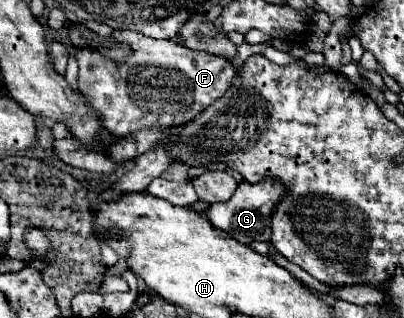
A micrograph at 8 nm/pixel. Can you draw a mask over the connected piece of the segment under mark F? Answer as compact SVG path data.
M114 31L114 39L128 43L134 49L134 55L122 65L102 57L100 53L76 53L80 65L78 89L86 97L88 107L100 117L104 129L112 135L122 137L142 129L186 125L222 97L236 77L234 65L224 57L190 51L178 43L158 41L134 31Z

